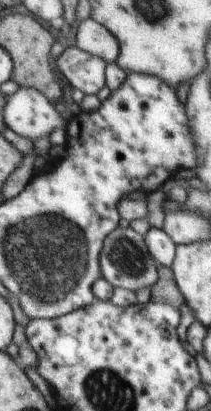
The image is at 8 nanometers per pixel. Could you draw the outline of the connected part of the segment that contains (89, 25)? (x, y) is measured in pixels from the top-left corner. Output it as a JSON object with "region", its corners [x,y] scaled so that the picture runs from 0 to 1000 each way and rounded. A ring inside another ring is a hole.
{"region":[[[427,41],[365,63],[365,114],[384,124],[464,134],[507,153],[540,153],[569,127],[550,90]]]}

